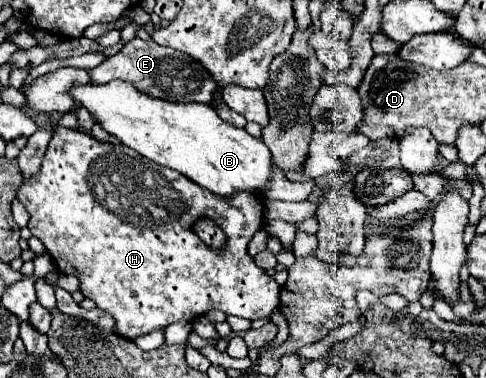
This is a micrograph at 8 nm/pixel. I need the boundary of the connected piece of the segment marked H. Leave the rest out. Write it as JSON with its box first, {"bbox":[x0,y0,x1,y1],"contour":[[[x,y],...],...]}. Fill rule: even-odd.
{"bbox":[18,126,280,340],"contour":[[[58,126],[54,130],[54,136],[52,136],[52,140],[48,144],[48,150],[46,150],[46,154],[42,158],[42,172],[38,172],[38,176],[34,176],[34,180],[26,180],[20,186],[18,198],[22,200],[22,204],[26,206],[26,210],[30,214],[30,222],[28,222],[30,232],[44,242],[46,252],[56,260],[54,264],[56,264],[58,272],[72,274],[72,276],[78,278],[80,292],[84,294],[84,298],[94,300],[100,310],[108,312],[114,318],[116,330],[118,330],[120,336],[126,336],[126,338],[134,340],[138,334],[146,334],[146,332],[156,330],[156,328],[166,328],[172,322],[178,322],[182,318],[192,320],[192,318],[202,316],[202,314],[206,314],[210,310],[220,310],[224,314],[234,314],[234,316],[246,318],[246,320],[258,320],[258,318],[270,318],[272,312],[278,308],[280,286],[274,282],[272,276],[268,276],[262,268],[258,268],[254,264],[254,260],[246,252],[248,242],[252,240],[252,236],[264,224],[264,198],[254,196],[254,192],[238,192],[238,196],[214,196],[212,192],[206,192],[206,188],[198,188],[198,184],[190,184],[190,180],[186,180],[186,176],[178,176],[178,172],[174,172],[170,168],[158,168],[158,164],[154,164],[152,160],[146,160],[144,156],[138,156],[138,152],[134,152],[134,150],[122,146],[122,144],[98,142],[90,134],[86,134],[82,130],[72,130],[72,128]],[[202,216],[214,220],[222,228],[222,232],[226,234],[226,246],[222,250],[212,250],[192,230],[194,222],[200,220]]]}

